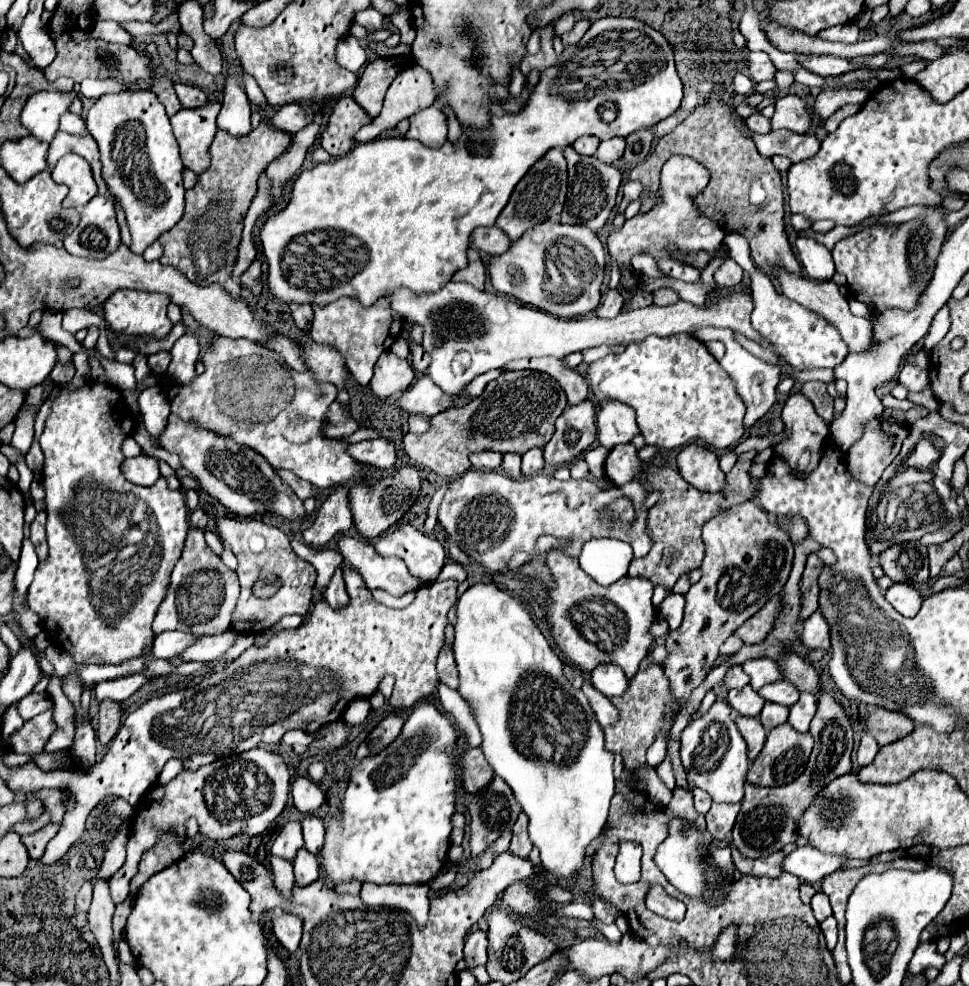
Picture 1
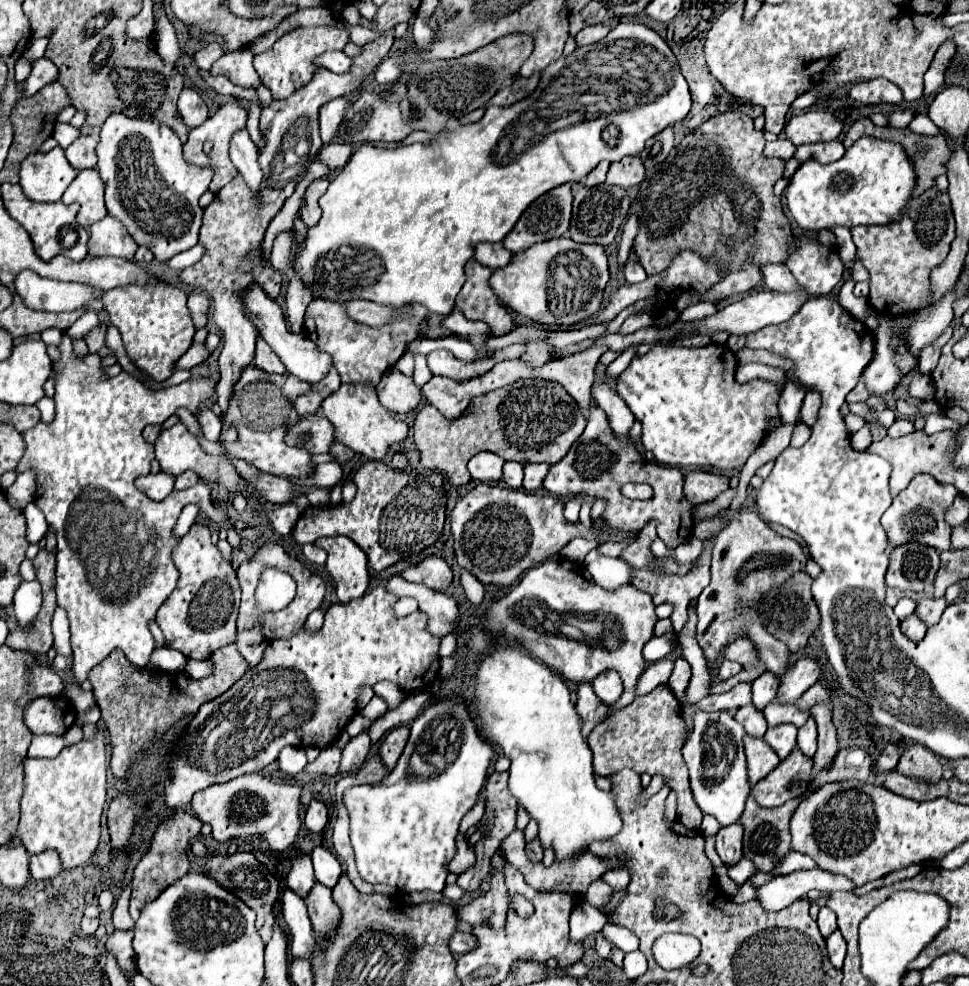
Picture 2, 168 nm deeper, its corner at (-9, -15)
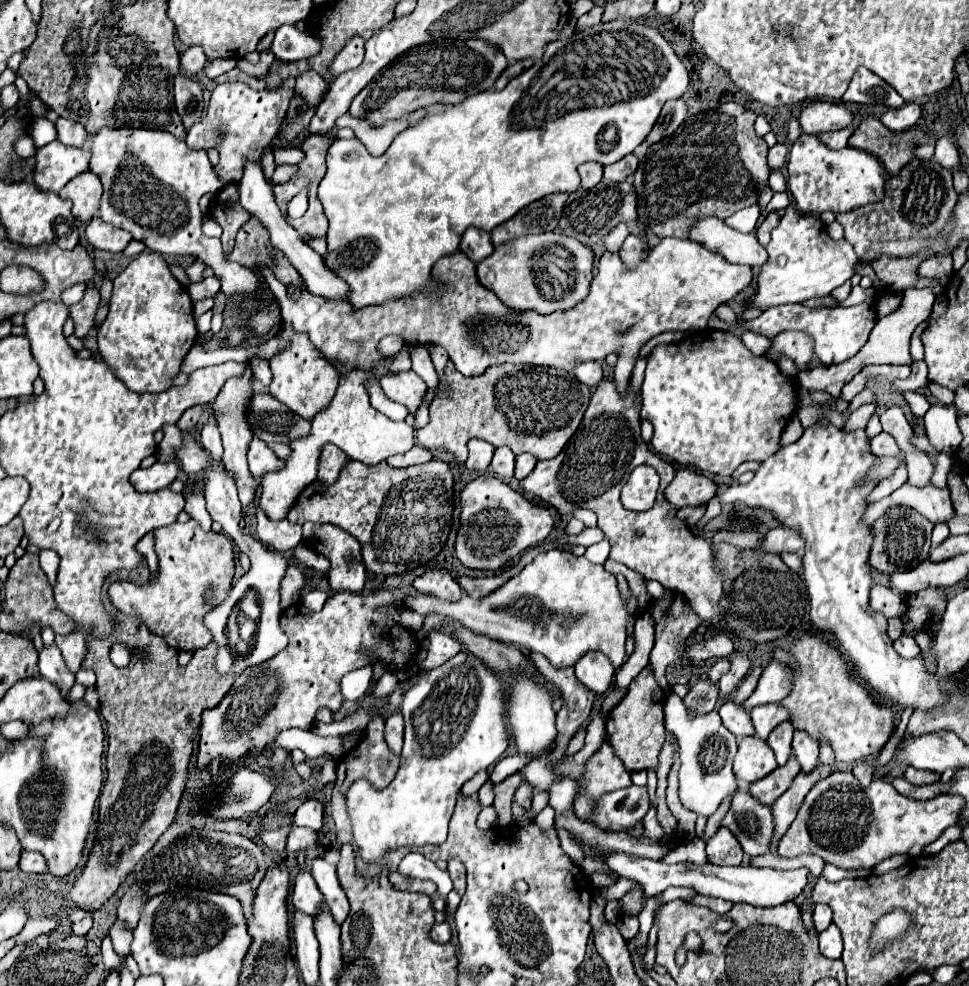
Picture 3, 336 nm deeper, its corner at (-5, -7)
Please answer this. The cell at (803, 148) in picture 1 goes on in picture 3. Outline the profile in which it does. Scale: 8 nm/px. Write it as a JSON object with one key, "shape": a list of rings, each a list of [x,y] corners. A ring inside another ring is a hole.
{"shape":[[[843,128],[843,130],[833,130],[833,132],[823,132],[819,134],[819,138],[821,142],[825,142],[825,146],[833,150],[841,150],[847,146],[847,140],[851,134],[853,134],[853,128]]]}

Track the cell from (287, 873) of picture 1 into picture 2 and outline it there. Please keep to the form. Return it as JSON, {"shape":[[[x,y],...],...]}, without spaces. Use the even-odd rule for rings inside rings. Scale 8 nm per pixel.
{"shape":[[[287,888],[283,892],[281,902],[283,902],[283,918],[291,934],[291,954],[311,958],[311,952],[317,942],[311,928],[311,920],[307,916],[305,900],[297,896],[291,888]]]}

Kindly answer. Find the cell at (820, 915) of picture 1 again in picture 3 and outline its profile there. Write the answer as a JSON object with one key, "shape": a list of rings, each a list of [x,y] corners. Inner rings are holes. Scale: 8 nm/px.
{"shape":[[[817,904],[813,912],[813,924],[817,932],[823,932],[831,924],[831,908],[827,904]]]}

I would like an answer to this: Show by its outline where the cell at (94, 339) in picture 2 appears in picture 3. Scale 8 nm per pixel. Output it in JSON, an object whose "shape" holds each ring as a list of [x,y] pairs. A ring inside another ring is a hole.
{"shape":[[[87,284],[87,290],[85,290],[81,302],[69,306],[69,318],[75,324],[75,336],[77,338],[87,336],[89,330],[93,328],[93,316],[97,312],[99,298],[101,298],[99,290],[93,284]]]}

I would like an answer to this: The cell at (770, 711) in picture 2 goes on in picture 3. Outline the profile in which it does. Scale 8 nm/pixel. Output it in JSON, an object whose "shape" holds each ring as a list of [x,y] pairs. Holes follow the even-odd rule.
{"shape":[[[769,704],[769,706],[757,706],[751,710],[751,720],[755,726],[755,734],[761,740],[767,740],[769,732],[779,726],[781,722],[787,720],[785,716],[785,708],[777,708],[777,704]]]}

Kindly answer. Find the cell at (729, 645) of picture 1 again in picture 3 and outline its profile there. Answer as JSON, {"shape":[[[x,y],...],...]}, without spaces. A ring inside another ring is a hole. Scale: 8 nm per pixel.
{"shape":[[[721,658],[721,660],[717,660],[717,662],[711,666],[707,678],[709,678],[713,684],[717,684],[719,678],[721,678],[727,670],[729,670],[729,660],[727,660],[727,658]]]}

